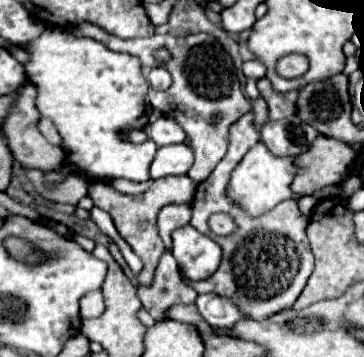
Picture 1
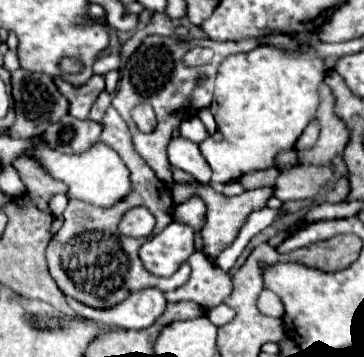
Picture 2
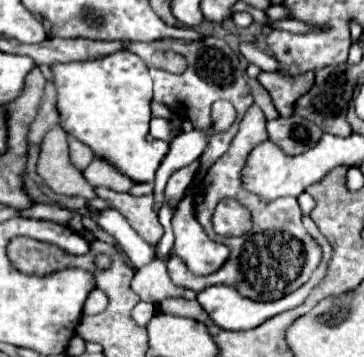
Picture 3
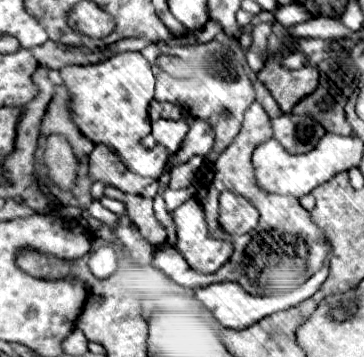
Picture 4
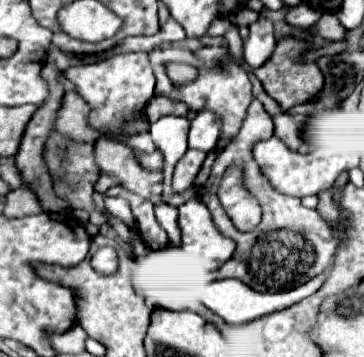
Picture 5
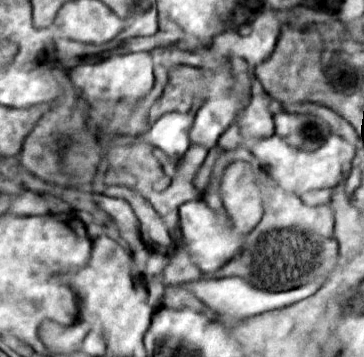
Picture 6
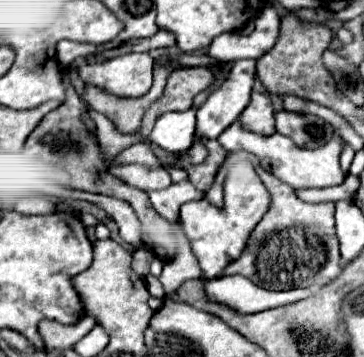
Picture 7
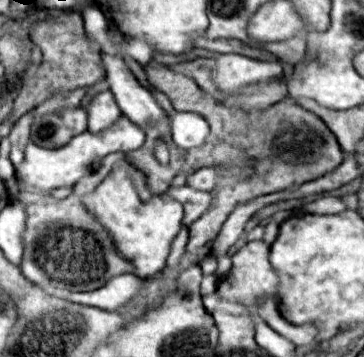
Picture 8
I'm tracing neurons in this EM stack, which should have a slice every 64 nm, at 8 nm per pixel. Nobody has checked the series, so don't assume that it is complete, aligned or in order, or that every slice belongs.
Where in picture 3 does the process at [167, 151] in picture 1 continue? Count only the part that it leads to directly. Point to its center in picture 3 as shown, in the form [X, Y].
[188, 147]

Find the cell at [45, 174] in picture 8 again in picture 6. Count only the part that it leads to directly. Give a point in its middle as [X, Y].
[296, 171]

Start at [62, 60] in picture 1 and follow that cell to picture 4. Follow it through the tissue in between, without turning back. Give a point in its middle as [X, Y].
[110, 101]

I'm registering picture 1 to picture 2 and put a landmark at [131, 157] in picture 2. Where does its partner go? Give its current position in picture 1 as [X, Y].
[232, 157]

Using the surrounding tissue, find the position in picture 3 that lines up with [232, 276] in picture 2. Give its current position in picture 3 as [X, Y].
[131, 276]

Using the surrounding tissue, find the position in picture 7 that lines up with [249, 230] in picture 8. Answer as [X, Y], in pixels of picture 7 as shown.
[114, 230]

